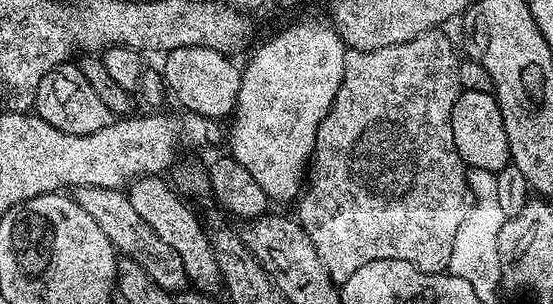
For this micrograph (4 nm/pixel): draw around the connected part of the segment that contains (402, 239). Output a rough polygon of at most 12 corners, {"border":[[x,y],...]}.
{"border":[[440,29],[344,57],[298,222],[330,277],[447,272],[470,192]]}

